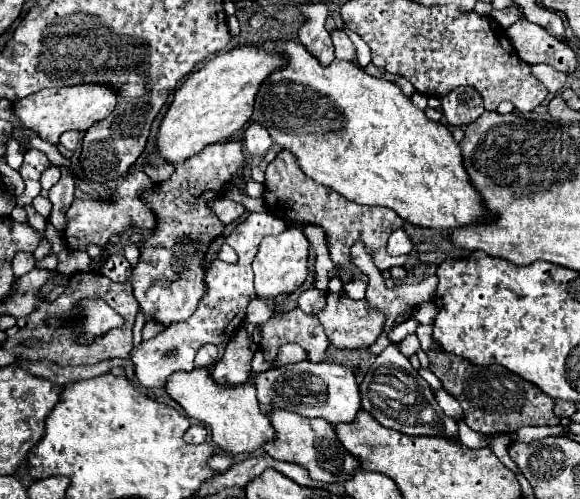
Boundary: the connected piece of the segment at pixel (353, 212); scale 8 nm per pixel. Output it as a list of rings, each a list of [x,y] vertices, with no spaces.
[[[280,151],[272,163],[266,167],[266,181],[264,181],[264,201],[272,215],[278,215],[288,225],[318,225],[324,229],[328,237],[328,253],[336,267],[348,267],[352,265],[350,259],[350,247],[360,241],[364,243],[366,251],[372,255],[374,251],[386,247],[386,241],[392,231],[404,227],[404,219],[398,217],[398,213],[386,209],[386,207],[366,207],[358,205],[354,201],[348,201],[346,197],[338,195],[336,191],[316,185],[310,177],[306,177],[290,151]]]

